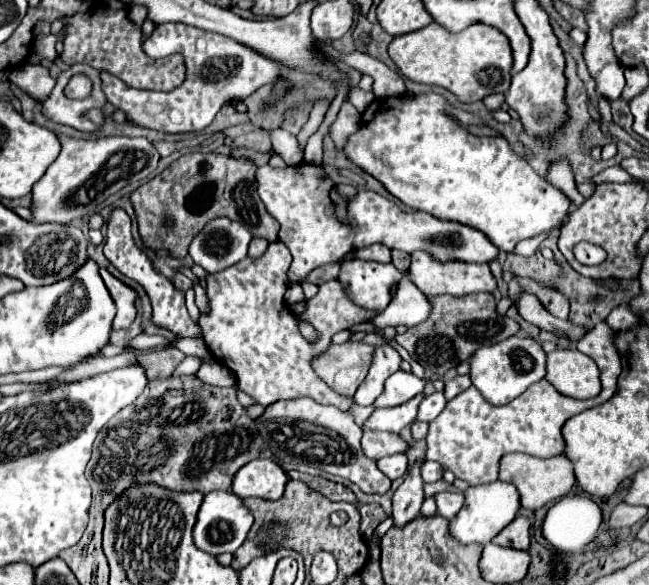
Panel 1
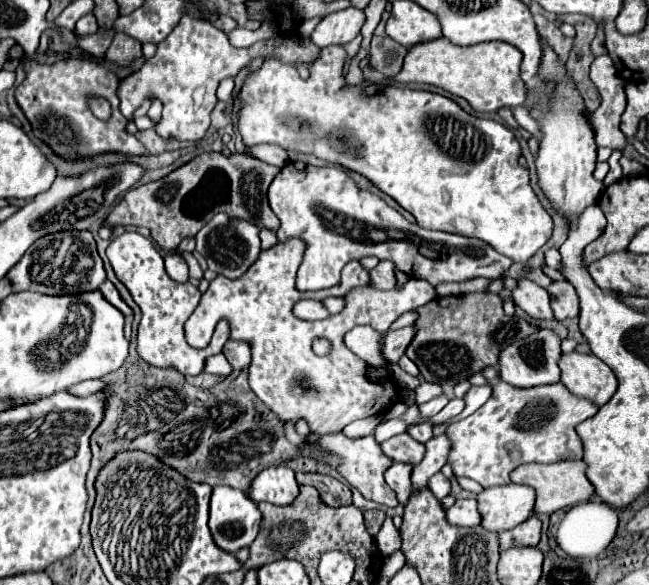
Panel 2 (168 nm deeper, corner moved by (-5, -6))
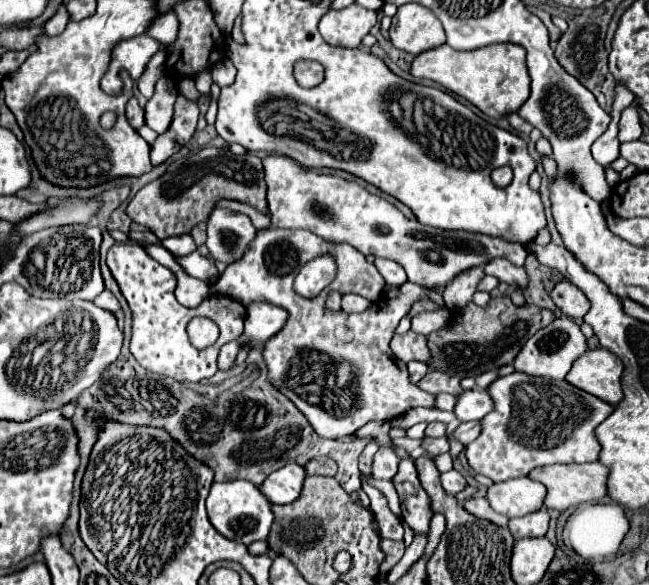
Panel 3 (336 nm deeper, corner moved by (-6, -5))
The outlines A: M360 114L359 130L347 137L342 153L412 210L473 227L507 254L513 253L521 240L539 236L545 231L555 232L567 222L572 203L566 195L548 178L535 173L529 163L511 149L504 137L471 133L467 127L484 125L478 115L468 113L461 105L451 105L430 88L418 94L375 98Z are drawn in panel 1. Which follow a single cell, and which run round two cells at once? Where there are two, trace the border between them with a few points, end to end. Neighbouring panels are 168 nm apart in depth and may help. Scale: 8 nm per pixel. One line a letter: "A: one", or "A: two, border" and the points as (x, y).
A: one

